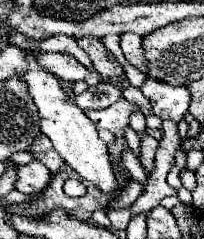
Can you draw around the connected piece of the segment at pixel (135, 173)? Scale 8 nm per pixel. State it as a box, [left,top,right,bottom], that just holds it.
[121,150,148,184]

